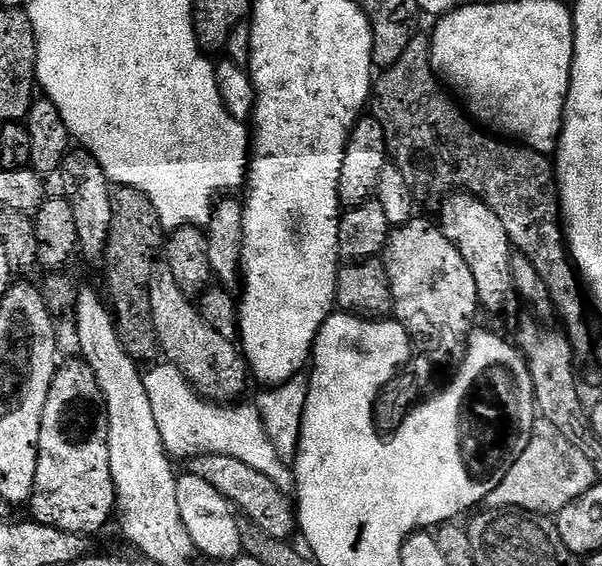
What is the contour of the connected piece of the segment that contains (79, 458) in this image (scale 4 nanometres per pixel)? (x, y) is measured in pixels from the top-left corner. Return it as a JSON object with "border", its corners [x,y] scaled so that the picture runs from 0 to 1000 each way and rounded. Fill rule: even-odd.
{"border":[[[128,638],[130,641],[116,641],[98,647],[96,659],[91,663],[83,693],[80,694],[80,708],[73,708],[73,730],[66,737],[66,779],[63,781],[63,813],[60,814],[60,857],[56,869],[47,890],[47,901],[51,903],[55,922],[71,924],[73,928],[86,928],[101,938],[113,942],[126,942],[128,945],[141,945],[156,949],[156,943],[174,928],[184,922],[186,912],[193,903],[193,876],[189,871],[189,852],[186,850],[186,829],[183,827],[183,809],[179,807],[179,737],[176,735],[176,710],[169,707],[166,694],[166,680],[159,680],[159,666],[153,659],[153,652],[141,638]]]}

